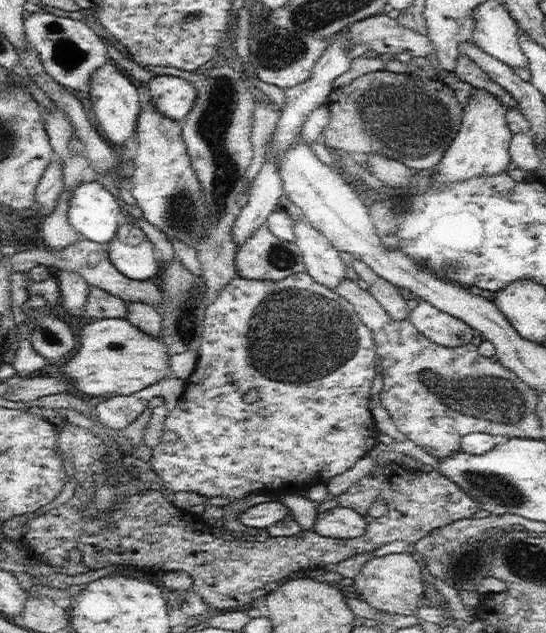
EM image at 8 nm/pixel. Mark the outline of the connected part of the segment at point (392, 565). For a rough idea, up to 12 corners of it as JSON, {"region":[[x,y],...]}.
{"region":[[412,553],[373,557],[355,596],[382,614],[415,615],[424,597]]}

